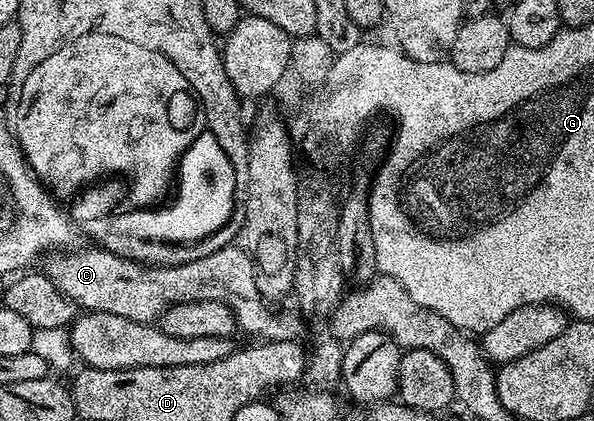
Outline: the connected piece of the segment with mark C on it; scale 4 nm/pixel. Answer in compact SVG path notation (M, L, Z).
M100 245L89 246L85 251L68 249L63 253L52 253L46 259L48 279L85 312L114 313L130 321L155 324L165 311L179 303L214 301L226 305L236 318L237 328L253 335L256 341L296 339L306 326L299 314L284 315L279 319L268 308L271 307L269 300L264 299L258 289L256 265L239 245L229 245L206 257L198 257L198 261L186 261L173 267L150 267L144 261L135 263L132 259L123 259L115 255L120 254L115 250Z

